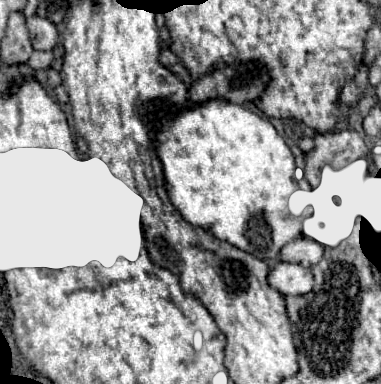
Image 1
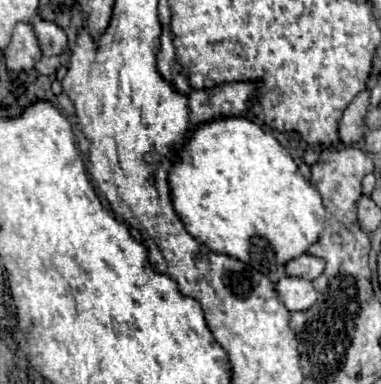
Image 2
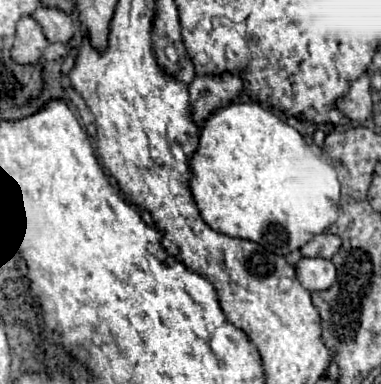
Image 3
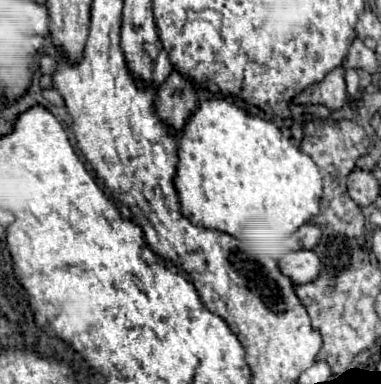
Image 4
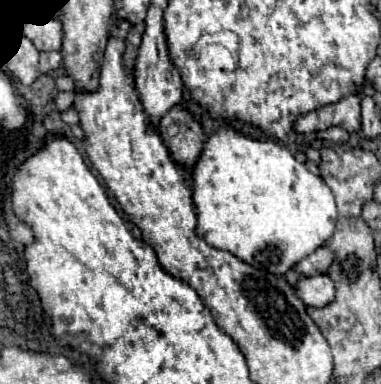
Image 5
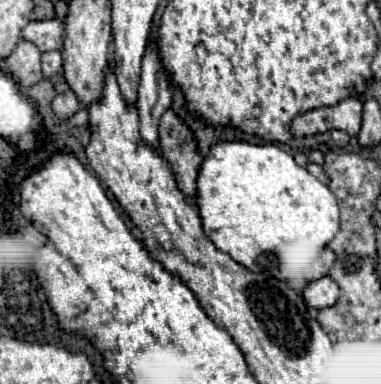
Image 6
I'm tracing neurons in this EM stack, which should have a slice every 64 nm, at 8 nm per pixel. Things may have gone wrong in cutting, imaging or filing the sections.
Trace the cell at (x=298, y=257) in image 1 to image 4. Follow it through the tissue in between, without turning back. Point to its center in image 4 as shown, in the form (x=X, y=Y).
(x=308, y=236)

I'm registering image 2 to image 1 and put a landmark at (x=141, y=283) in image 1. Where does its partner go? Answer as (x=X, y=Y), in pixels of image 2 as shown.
(x=140, y=290)

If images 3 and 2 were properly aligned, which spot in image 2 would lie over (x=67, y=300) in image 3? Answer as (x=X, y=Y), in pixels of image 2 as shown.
(x=52, y=313)

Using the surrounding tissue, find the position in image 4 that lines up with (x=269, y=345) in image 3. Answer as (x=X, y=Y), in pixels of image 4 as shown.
(x=248, y=336)

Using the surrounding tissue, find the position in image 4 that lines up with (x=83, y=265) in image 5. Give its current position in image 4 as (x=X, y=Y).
(x=73, y=249)

